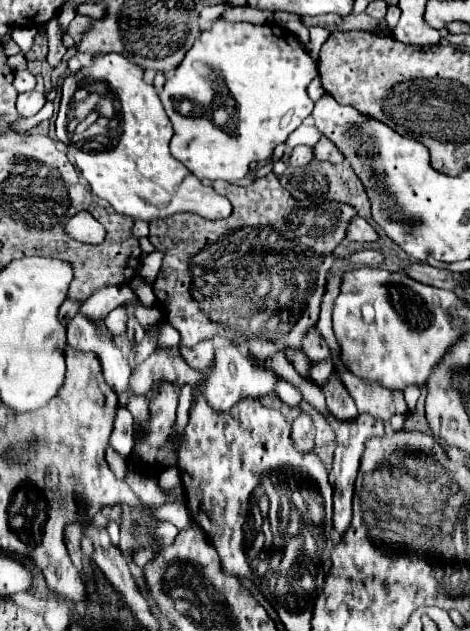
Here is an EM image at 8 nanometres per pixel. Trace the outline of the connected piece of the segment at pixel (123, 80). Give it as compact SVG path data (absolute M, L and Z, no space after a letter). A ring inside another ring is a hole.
M105 53L91 59L91 65L79 69L75 75L69 75L63 79L61 87L61 107L57 115L57 139L67 145L69 157L79 167L81 175L89 183L91 191L109 201L111 207L117 213L123 213L133 219L153 221L153 219L165 219L169 215L175 215L179 211L191 211L207 219L225 219L233 213L233 205L227 197L219 195L213 187L201 185L201 181L185 167L181 165L169 151L169 141L173 137L171 121L161 105L161 99L151 83L145 83L143 79L143 67L127 61L119 53ZM83 87L83 101L75 99L77 89ZM83 105L83 121L91 111L97 113L97 119L83 127L83 133L73 133L73 117L81 119L79 109Z

